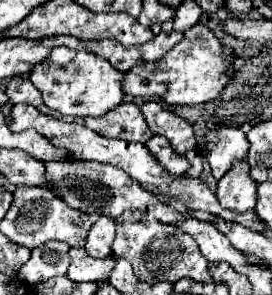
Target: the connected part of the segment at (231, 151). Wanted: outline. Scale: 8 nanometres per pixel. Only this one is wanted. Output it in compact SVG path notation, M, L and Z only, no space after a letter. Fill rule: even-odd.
M218 128L206 134L204 152L208 156L212 176L220 180L234 164L234 160L244 160L248 154L246 134L240 128Z

